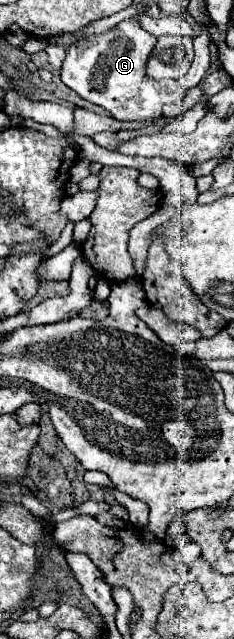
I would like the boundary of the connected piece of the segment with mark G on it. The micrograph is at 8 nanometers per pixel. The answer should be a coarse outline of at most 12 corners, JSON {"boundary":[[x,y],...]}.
{"boundary":[[137,22],[67,50],[61,82],[115,120],[193,108],[177,80],[149,80],[157,38]]}

